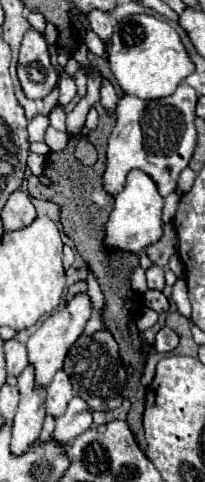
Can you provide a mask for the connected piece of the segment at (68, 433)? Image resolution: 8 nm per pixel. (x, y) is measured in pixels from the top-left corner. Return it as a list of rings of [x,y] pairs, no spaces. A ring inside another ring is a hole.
[[[73,397],[69,401],[69,407],[63,417],[55,421],[55,431],[53,431],[53,441],[59,445],[67,445],[71,439],[81,435],[91,427],[91,409],[81,397]]]

